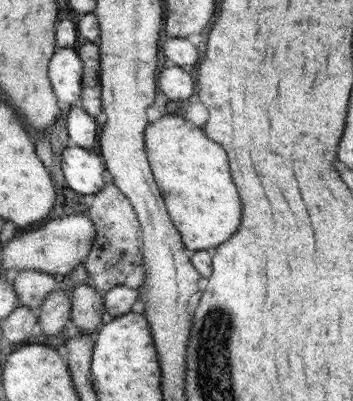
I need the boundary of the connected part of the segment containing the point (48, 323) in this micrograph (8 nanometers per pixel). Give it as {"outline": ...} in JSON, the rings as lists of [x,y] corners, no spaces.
{"outline":[[[64,288],[51,291],[34,313],[44,334],[59,337],[71,318],[70,294]]]}

